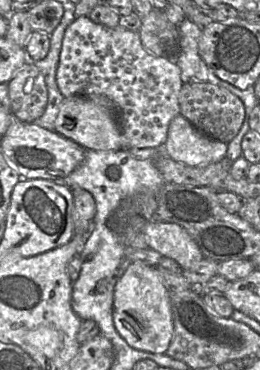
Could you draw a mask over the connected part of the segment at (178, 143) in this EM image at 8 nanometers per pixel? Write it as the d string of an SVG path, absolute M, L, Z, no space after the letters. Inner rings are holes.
M179 114L169 124L163 148L176 162L204 166L224 159L228 144L206 136Z

